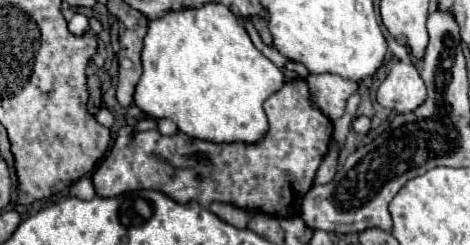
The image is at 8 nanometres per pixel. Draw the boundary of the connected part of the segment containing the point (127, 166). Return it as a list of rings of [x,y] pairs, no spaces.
[[[303,78],[285,84],[273,96],[265,100],[265,112],[271,120],[269,132],[261,142],[255,144],[213,144],[205,140],[195,140],[185,136],[183,132],[175,136],[163,136],[157,130],[137,132],[133,126],[123,126],[117,134],[117,140],[109,154],[103,158],[99,168],[93,172],[93,186],[97,196],[113,198],[123,192],[133,190],[159,190],[169,198],[185,204],[189,200],[197,200],[203,208],[209,208],[213,200],[227,202],[247,210],[263,210],[271,216],[297,216],[301,210],[301,200],[305,192],[313,186],[315,172],[327,154],[327,144],[331,140],[331,120],[311,106],[309,88]]]

